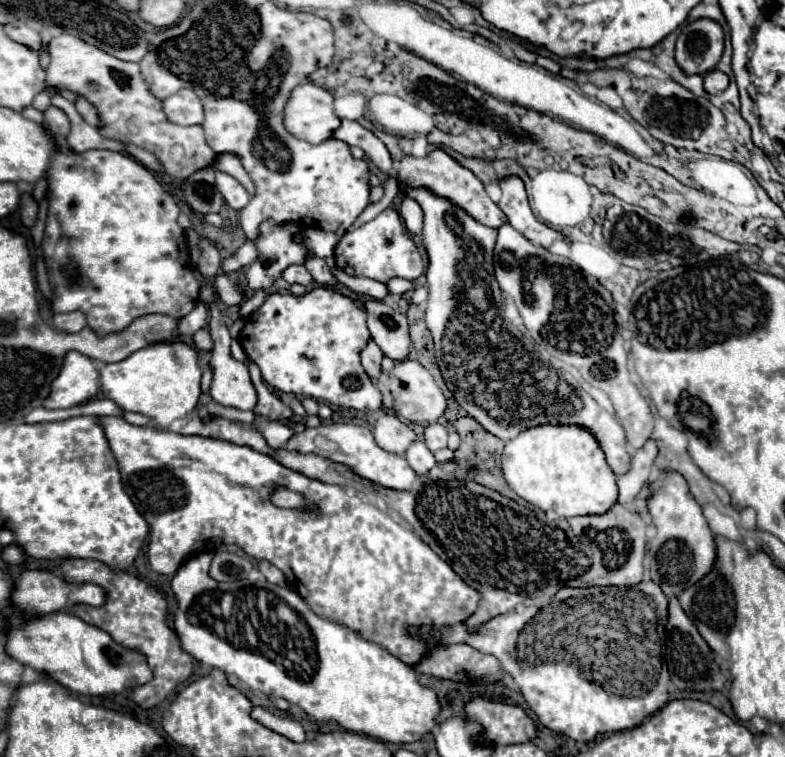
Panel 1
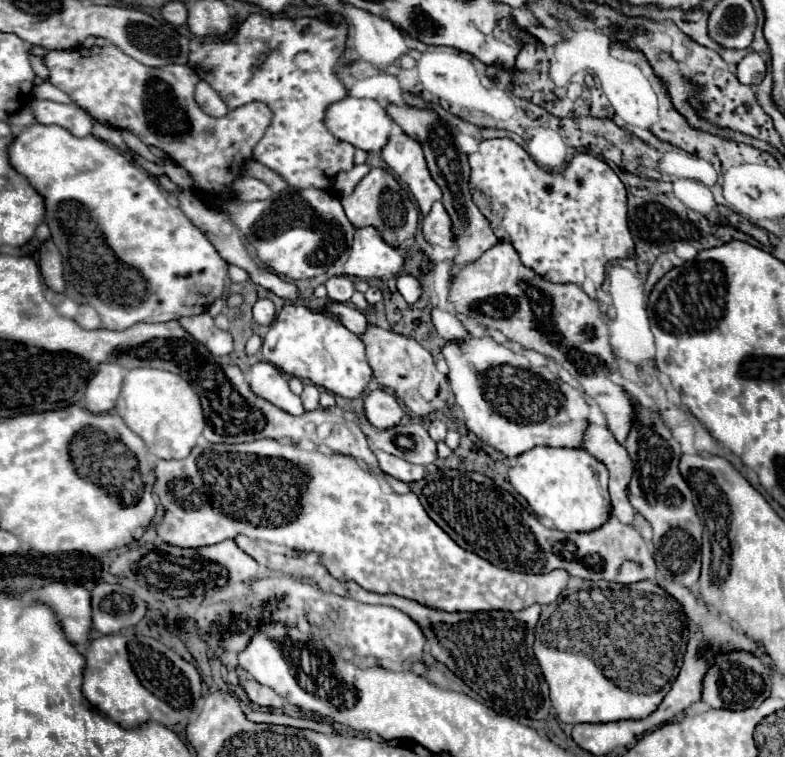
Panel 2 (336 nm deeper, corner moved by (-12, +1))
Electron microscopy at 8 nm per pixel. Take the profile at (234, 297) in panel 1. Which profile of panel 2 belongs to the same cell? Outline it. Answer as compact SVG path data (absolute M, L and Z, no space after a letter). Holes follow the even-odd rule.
M260 298L256 300L256 304L252 306L252 314L254 314L254 320L262 326L270 324L276 316L276 308L274 308L274 302L270 298Z

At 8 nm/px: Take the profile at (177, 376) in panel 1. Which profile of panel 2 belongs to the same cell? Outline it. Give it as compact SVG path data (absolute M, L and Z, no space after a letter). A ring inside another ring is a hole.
M134 368L126 372L122 392L116 402L116 414L122 416L132 432L142 436L156 458L164 460L186 458L204 428L200 398L192 386L182 376L158 368Z

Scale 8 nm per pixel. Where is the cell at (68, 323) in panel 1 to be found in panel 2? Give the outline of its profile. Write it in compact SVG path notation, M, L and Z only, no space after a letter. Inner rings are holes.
M88 304L78 306L78 312L76 312L74 320L76 320L82 328L86 328L86 330L96 330L96 328L102 326L98 312L94 312L94 308L90 308Z

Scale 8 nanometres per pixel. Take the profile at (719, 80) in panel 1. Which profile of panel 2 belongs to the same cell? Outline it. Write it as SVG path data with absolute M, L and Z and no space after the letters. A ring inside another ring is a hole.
M756 52L744 56L736 66L736 78L740 84L746 84L746 86L758 86L764 74L766 74L764 58Z

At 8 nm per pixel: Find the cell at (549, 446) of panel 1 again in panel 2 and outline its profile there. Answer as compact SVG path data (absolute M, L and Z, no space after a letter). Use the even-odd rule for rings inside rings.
M536 446L518 456L510 468L510 484L528 500L538 516L548 516L558 530L590 532L610 518L608 468L584 448Z

